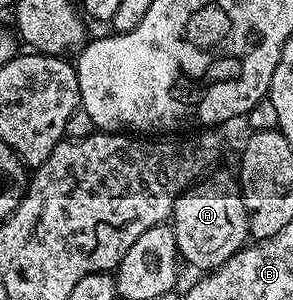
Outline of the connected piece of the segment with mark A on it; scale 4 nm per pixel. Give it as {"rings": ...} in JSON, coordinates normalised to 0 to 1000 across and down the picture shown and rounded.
{"rings":[[[741,570],[638,623],[594,673],[587,753],[618,873],[652,877],[676,910],[744,900],[765,870],[843,820],[857,793],[853,713],[833,697],[826,627],[809,593],[788,573],[782,583],[771,570]]]}

